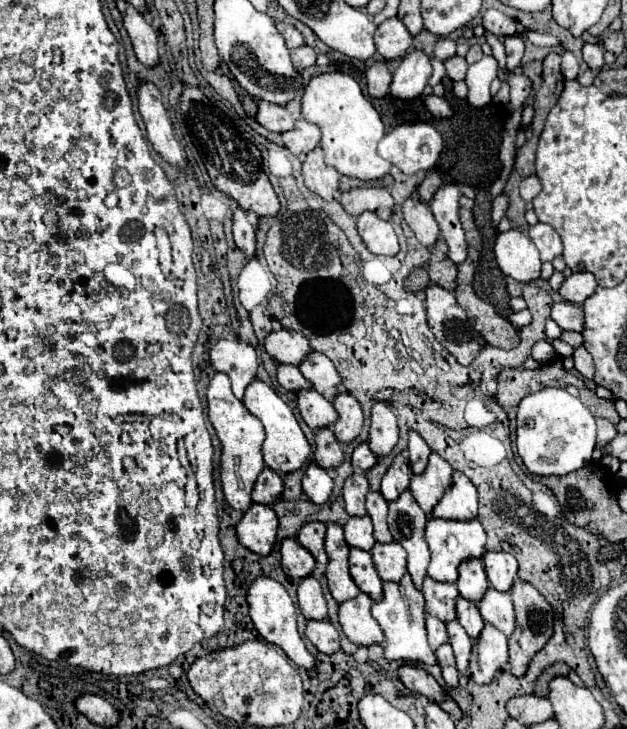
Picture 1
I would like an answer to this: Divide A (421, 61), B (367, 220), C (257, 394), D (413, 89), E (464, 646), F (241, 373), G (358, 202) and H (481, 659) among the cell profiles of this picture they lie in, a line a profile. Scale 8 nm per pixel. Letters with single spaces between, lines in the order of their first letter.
A D
B
C
E
F
G
H

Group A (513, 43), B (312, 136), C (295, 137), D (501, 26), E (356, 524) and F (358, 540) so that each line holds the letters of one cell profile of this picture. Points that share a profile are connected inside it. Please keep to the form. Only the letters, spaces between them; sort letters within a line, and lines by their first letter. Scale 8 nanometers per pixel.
A
B C
D
E F

